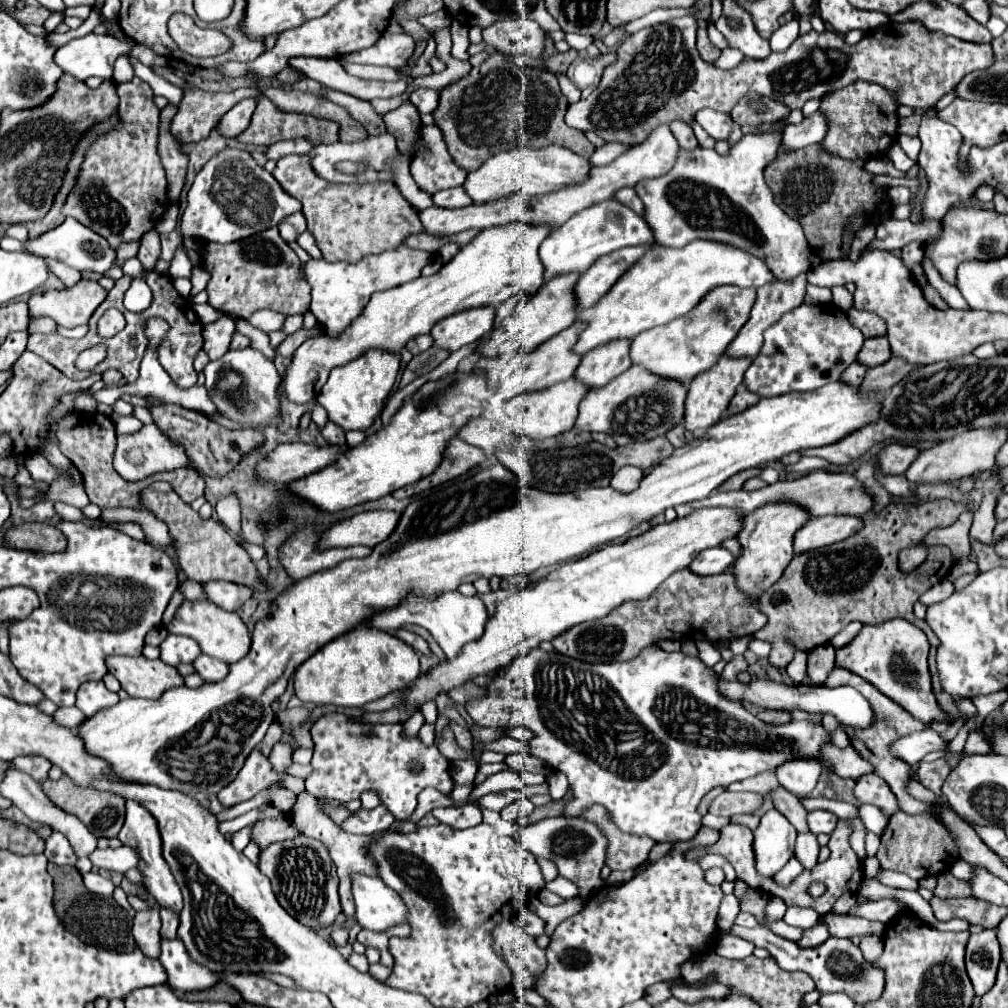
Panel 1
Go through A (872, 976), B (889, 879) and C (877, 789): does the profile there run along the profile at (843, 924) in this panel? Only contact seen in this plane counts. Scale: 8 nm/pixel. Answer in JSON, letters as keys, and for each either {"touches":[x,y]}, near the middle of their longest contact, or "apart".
{"A":{"touches":[840,937]},"B":"apart","C":"apart"}

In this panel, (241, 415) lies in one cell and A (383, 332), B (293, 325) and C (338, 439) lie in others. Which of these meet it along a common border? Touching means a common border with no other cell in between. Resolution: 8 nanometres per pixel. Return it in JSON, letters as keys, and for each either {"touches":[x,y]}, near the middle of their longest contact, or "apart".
{"A":{"touches":[278,386]},"B":"apart","C":"apart"}

